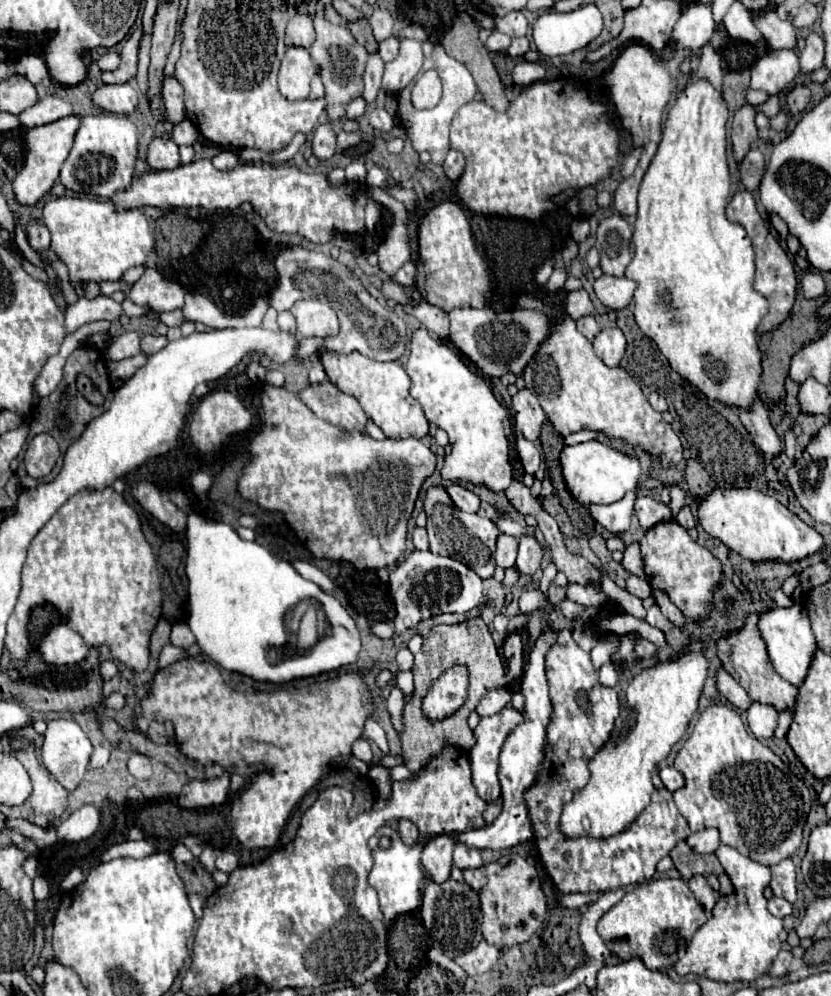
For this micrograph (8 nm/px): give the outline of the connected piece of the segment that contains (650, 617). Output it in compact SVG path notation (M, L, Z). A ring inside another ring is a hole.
M651 606L651 608L647 610L645 620L647 620L651 626L655 626L655 628L659 628L659 630L663 630L663 632L669 632L669 630L671 630L671 622L661 614L659 606Z

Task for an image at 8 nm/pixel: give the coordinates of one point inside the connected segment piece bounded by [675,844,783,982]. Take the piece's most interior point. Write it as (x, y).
(738, 943)

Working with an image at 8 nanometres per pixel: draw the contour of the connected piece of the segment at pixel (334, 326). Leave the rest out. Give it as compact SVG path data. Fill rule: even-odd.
M299 300L293 304L291 314L297 320L297 332L303 338L327 338L339 332L339 320L335 310L321 300Z

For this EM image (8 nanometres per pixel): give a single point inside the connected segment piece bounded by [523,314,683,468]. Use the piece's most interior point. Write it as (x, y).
(575, 388)

